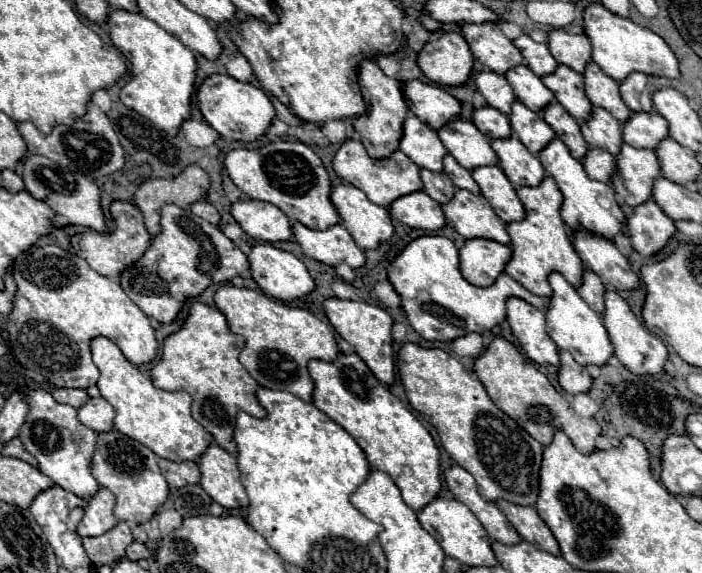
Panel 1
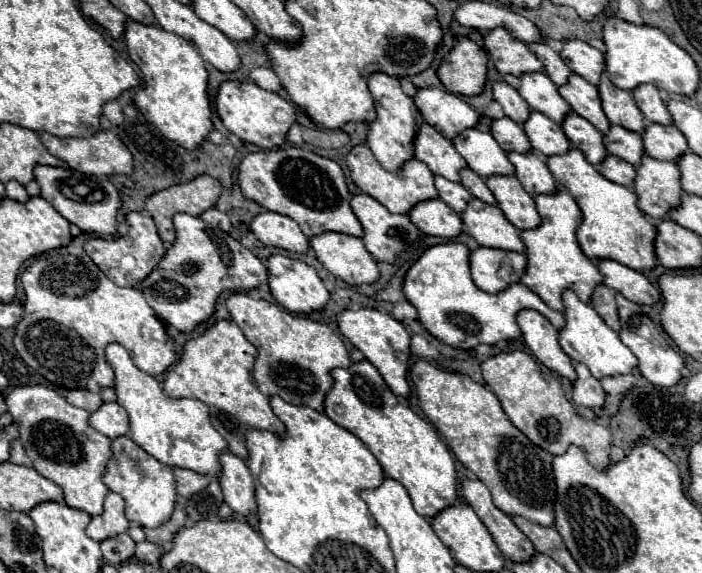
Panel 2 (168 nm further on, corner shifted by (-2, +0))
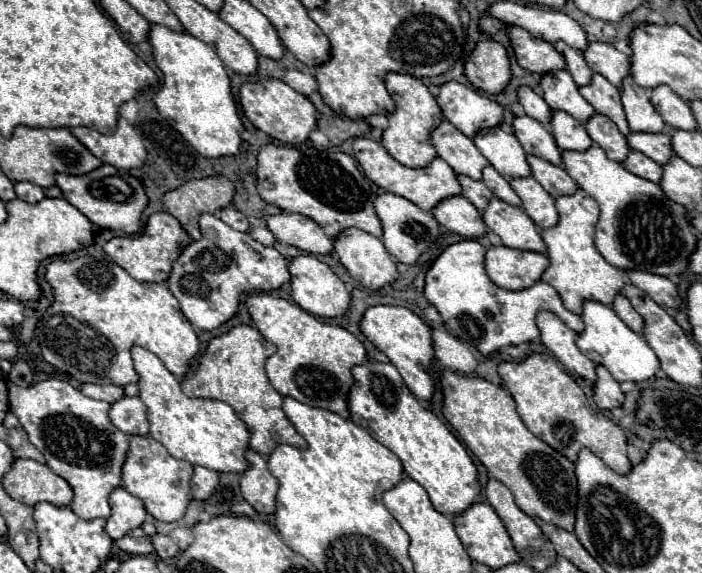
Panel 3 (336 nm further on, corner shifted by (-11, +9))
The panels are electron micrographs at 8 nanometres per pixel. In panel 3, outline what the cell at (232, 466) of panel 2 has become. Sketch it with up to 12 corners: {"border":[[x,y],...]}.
{"border":[[248,449],[252,467],[240,477],[244,499],[258,511],[276,511],[278,479],[266,457]]}

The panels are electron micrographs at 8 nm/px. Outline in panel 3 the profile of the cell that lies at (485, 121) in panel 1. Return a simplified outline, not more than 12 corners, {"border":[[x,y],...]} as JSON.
{"border":[[516,117],[514,135],[528,155],[562,167],[550,129]]}

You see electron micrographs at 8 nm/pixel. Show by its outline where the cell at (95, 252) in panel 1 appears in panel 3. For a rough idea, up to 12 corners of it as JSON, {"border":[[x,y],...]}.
{"border":[[170,213],[104,251],[136,281],[168,281],[190,235]]}

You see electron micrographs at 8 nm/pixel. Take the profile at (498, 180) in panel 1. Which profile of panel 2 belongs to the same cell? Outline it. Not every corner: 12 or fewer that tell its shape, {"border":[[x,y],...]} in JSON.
{"border":[[489,176],[505,218],[519,230],[539,226],[533,198],[515,176]]}

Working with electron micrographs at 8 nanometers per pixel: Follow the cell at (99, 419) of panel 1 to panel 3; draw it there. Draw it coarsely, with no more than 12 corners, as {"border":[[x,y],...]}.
{"border":[[140,397],[110,407],[112,423],[124,435],[148,435],[150,423]]}

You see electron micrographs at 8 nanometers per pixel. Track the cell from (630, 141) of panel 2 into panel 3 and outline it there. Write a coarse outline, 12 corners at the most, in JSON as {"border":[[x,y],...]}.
{"border":[[630,133],[628,145],[666,165],[672,133]]}

